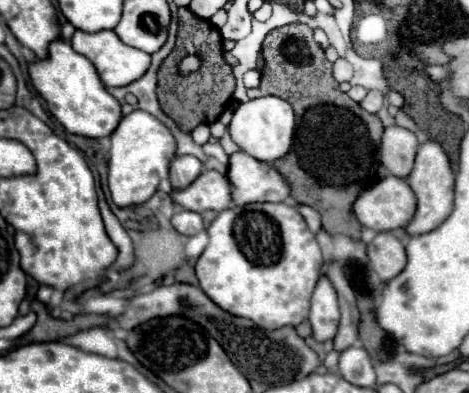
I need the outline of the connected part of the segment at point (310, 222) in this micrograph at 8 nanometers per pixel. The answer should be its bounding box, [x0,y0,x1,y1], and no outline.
[297,204,323,234]

